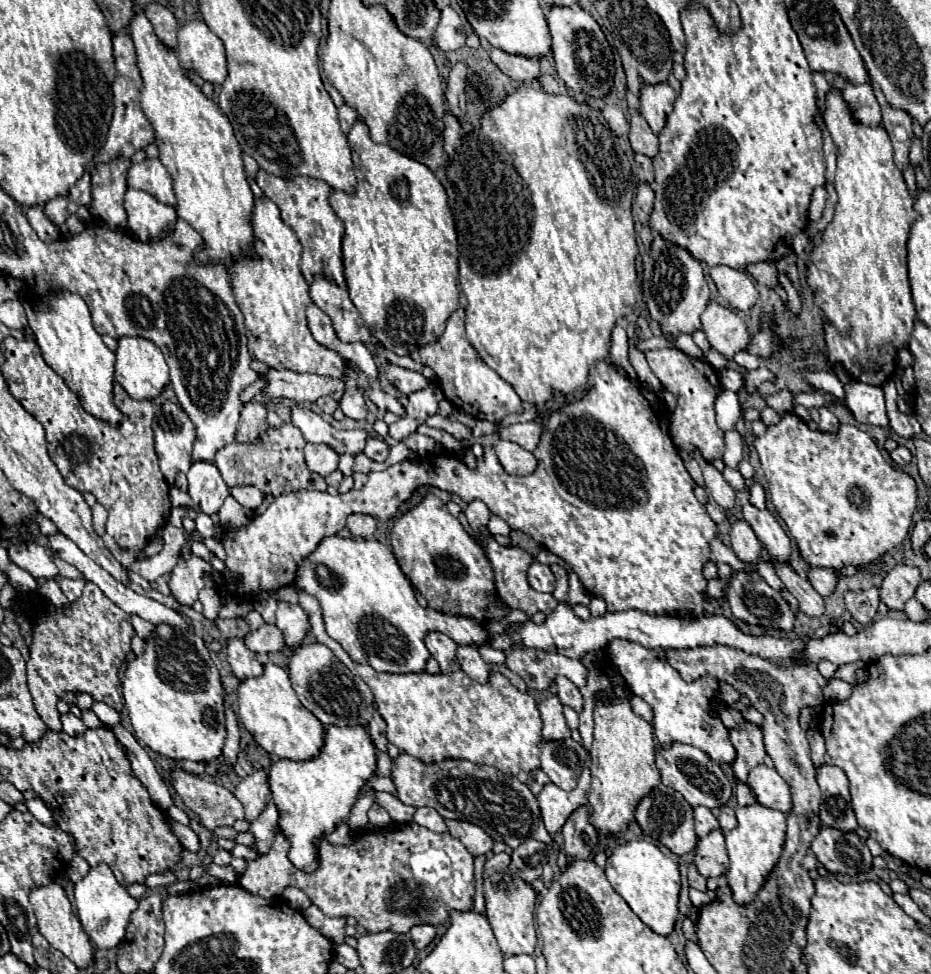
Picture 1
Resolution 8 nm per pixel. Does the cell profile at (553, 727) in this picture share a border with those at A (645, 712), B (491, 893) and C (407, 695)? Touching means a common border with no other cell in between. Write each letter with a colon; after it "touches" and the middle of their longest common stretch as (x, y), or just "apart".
A: apart
B: apart
C: touches (540, 722)

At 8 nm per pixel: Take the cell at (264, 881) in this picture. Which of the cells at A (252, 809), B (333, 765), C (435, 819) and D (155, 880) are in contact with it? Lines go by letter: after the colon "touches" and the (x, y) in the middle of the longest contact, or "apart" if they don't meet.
A: apart
B: touches (291, 861)
C: touches (427, 828)
D: apart

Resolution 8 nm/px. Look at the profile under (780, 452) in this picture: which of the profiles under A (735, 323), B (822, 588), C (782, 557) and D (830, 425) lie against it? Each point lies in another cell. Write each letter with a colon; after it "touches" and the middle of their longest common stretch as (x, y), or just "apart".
A: apart
B: touches (825, 567)
C: touches (790, 538)
D: touches (829, 432)

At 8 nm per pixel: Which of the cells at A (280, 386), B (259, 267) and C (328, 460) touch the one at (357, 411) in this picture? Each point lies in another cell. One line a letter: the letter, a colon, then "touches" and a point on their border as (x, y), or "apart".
A: touches (343, 390)
B: touches (344, 370)
C: apart

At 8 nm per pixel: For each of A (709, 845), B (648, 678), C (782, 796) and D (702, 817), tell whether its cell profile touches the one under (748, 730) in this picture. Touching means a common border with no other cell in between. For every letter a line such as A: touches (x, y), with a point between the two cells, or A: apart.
A: apart
B: touches (733, 746)
C: touches (751, 770)
D: apart

